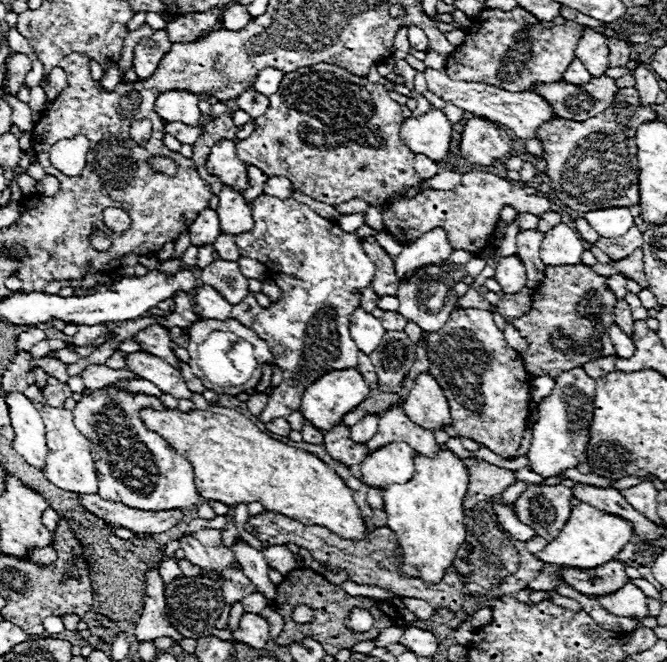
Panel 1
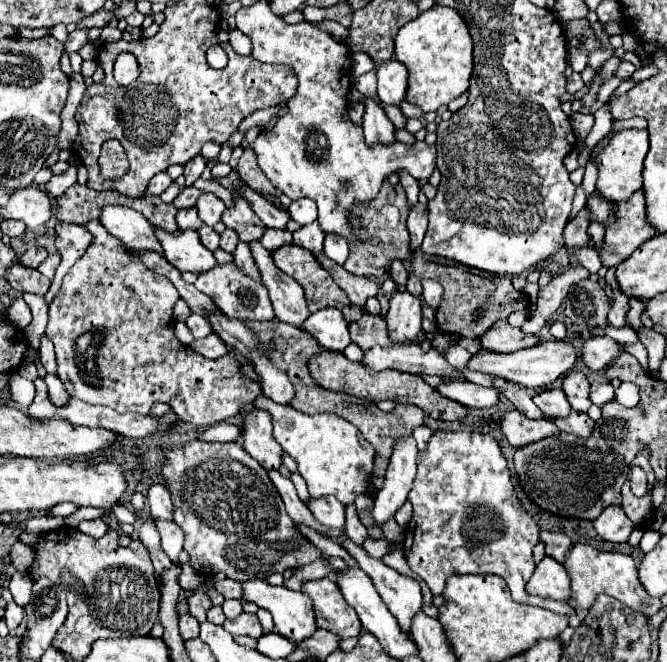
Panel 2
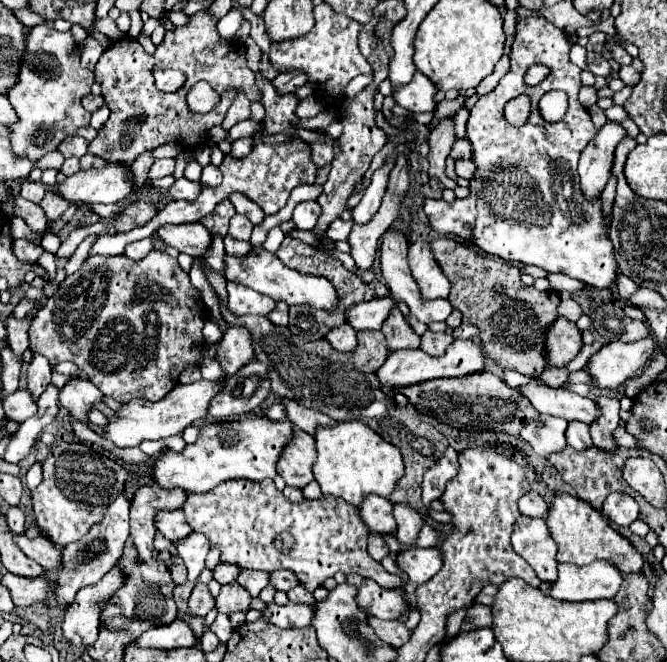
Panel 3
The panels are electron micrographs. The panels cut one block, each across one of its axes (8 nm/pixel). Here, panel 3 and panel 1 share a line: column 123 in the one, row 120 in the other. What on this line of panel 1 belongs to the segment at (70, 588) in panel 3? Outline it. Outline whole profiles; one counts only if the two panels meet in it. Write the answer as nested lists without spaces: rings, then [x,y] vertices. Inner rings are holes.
[[[428,68],[424,76],[426,76],[428,90],[436,94],[440,100],[444,100],[446,104],[458,104],[458,108],[466,112],[488,116],[490,120],[508,126],[522,140],[536,138],[536,130],[546,120],[556,118],[550,104],[546,104],[546,100],[542,100],[542,96],[538,96],[536,92],[508,92],[508,90],[500,90],[496,86],[488,86],[480,82],[456,82],[456,80],[450,80],[444,70],[432,70],[432,68]]]

